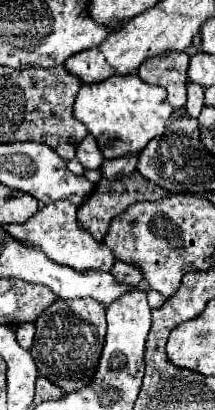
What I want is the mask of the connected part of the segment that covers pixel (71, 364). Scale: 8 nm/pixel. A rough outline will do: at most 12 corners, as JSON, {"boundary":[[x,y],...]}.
{"boundary":[[90,297],[36,321],[38,373],[66,393],[98,365],[106,319]]}

